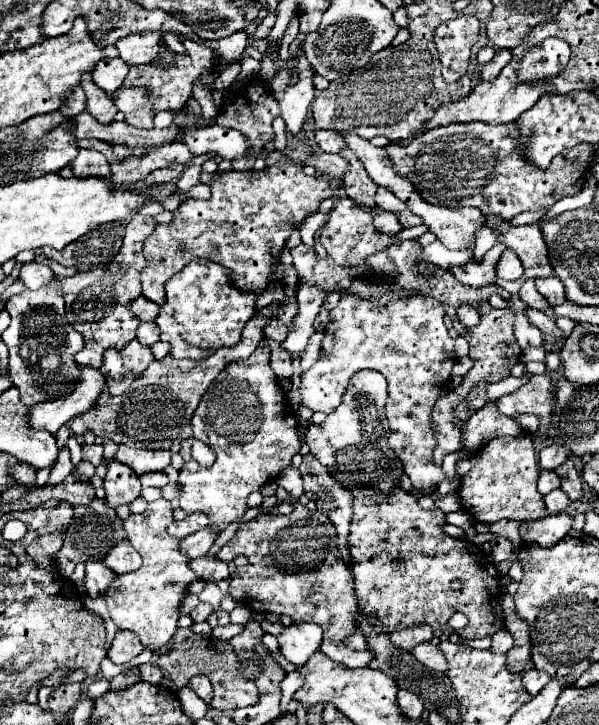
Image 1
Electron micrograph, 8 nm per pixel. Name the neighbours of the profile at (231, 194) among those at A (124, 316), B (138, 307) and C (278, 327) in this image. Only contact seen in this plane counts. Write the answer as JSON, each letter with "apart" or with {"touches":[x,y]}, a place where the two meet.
{"A":{"touches":[145,259]},"B":{"touches":[151,300]},"C":"apart"}

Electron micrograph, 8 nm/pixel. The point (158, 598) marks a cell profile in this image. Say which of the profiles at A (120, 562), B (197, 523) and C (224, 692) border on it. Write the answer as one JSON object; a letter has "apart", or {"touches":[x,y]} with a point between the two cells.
{"A":{"touches":[139,556]},"B":{"touches":[169,533]},"C":{"touches":[167,641]}}

